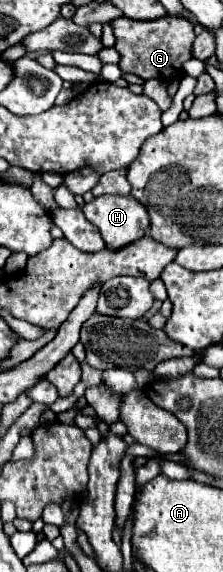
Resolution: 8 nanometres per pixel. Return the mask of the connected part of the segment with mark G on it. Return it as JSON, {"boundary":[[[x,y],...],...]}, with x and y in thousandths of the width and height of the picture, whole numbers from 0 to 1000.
{"boundary":[[[534,30],[498,37],[516,58],[516,86],[543,96],[534,117],[561,128],[623,131],[632,138],[722,138],[758,142],[776,131],[812,128],[812,114],[857,103],[857,79],[874,68],[865,44],[839,33],[803,30],[731,30],[695,37],[596,37],[570,30]]]}

